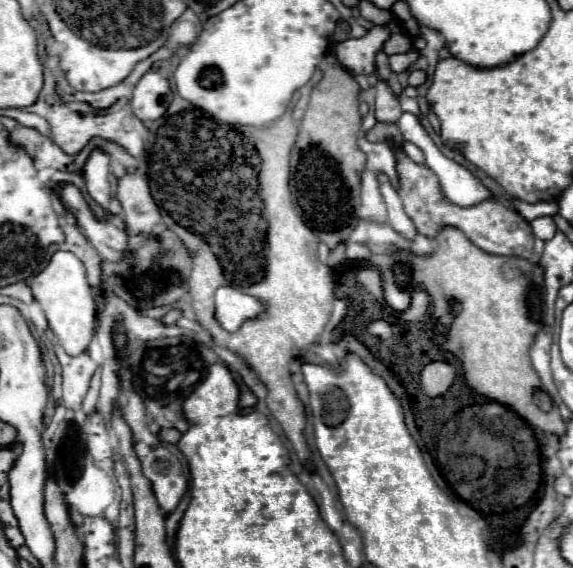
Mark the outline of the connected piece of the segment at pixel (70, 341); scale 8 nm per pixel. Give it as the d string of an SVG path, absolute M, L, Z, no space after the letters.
M56 252L50 258L48 266L34 276L32 294L36 302L42 306L50 330L58 338L58 344L70 356L78 356L80 352L84 352L94 336L94 314L96 314L96 302L86 280L84 264L70 252Z

